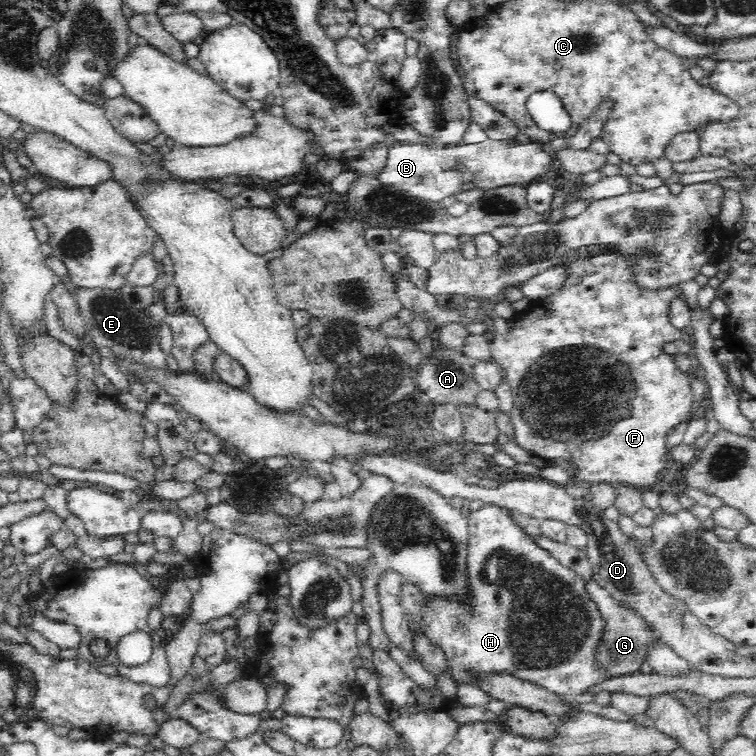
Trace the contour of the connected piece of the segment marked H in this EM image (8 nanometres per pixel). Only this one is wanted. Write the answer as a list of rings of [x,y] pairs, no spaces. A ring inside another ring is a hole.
[[[483,505],[479,510],[466,511],[470,534],[466,565],[472,602],[461,604],[437,595],[434,595],[434,600],[425,600],[416,585],[405,582],[400,599],[402,607],[410,615],[410,627],[426,631],[428,638],[442,647],[447,662],[452,663],[450,673],[456,682],[473,684],[474,673],[502,671],[536,683],[554,694],[565,697],[586,694],[592,686],[598,686],[611,677],[608,669],[596,659],[596,650],[604,640],[606,619],[592,601],[586,581],[540,547],[536,539],[514,521],[510,512],[498,505]]]

